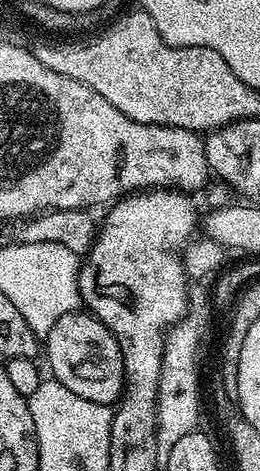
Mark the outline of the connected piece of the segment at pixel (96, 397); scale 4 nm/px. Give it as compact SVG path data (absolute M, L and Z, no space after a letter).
M78 309L61 316L45 337L45 358L51 365L50 377L82 399L110 407L118 403L124 389L123 354L119 342L101 319Z

